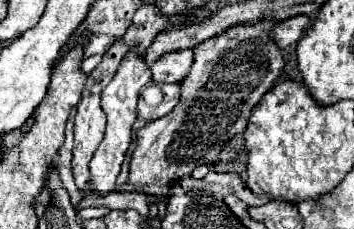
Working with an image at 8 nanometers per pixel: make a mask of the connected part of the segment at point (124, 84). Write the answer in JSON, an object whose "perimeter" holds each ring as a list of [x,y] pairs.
{"perimeter":[[[131,48],[125,54],[125,58],[123,58],[123,62],[119,64],[117,70],[119,72],[113,76],[113,80],[107,84],[107,88],[101,94],[101,108],[107,116],[107,130],[105,130],[103,142],[95,150],[95,156],[89,164],[89,170],[91,170],[91,180],[89,182],[91,182],[93,190],[99,192],[99,194],[107,194],[107,192],[115,190],[115,180],[117,180],[119,168],[121,168],[121,164],[125,160],[125,154],[127,154],[127,148],[131,144],[131,126],[135,122],[137,98],[139,98],[139,92],[143,90],[143,86],[151,80],[151,70],[145,64],[145,58],[139,56],[135,48]]]}

